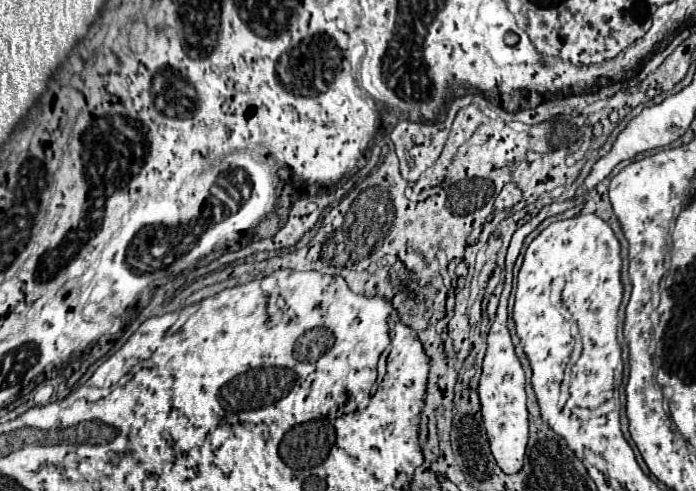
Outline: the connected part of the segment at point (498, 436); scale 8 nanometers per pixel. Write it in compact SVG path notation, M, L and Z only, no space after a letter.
M566 200L566 202L552 202L548 206L544 206L530 222L526 222L524 226L520 226L508 246L508 254L506 254L506 284L500 296L500 304L498 304L498 312L494 318L494 324L490 328L488 334L488 350L484 356L484 364L482 364L482 376L480 376L480 384L478 384L478 396L480 396L480 412L482 412L482 422L488 434L488 442L490 442L490 450L498 462L498 466L504 472L518 472L518 468L522 468L522 460L524 460L524 452L526 452L526 442L528 442L528 412L526 412L526 392L524 392L524 370L514 354L514 344L510 340L510 332L506 326L506 306L508 306L508 296L510 296L510 278L512 278L512 266L518 258L518 252L522 248L524 238L548 216L556 216L568 208L574 206L574 200Z

